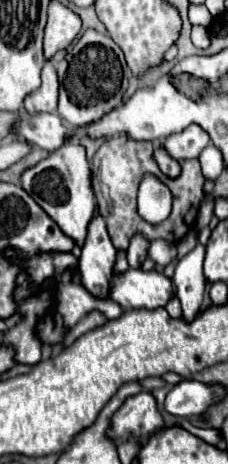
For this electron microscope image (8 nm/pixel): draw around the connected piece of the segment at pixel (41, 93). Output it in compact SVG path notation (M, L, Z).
M48 60L42 68L42 86L24 98L24 108L28 114L56 112L58 106L58 78L56 68Z

